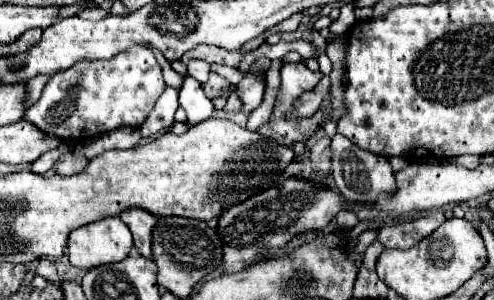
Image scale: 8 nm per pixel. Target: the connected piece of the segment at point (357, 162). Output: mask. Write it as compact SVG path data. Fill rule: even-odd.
M334 135L332 139L332 175L334 175L340 195L346 201L352 201L358 205L374 205L382 193L396 191L396 179L394 179L394 171L388 159L356 147L344 135Z

